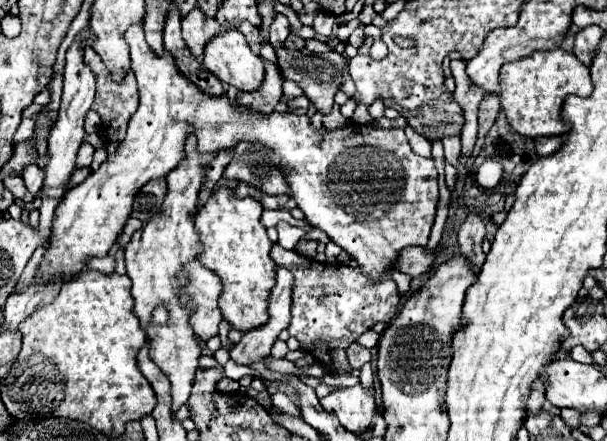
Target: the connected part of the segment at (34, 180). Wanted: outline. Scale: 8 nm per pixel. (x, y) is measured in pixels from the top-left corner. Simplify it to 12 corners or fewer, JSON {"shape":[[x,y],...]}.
{"shape":[[37,165],[27,166],[22,173],[33,196],[43,184],[44,173]]}

